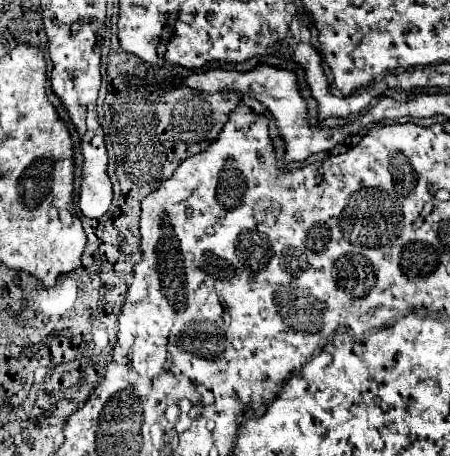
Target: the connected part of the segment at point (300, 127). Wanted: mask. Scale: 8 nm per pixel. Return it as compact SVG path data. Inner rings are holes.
M260 65L252 71L238 73L238 71L224 71L224 69L210 69L210 71L194 71L184 79L184 85L204 91L204 93L218 93L218 91L240 91L248 93L250 97L258 99L264 103L264 107L270 111L274 117L274 123L278 127L280 137L286 143L286 153L284 153L284 163L288 161L306 161L310 155L320 153L320 151L330 151L338 143L342 143L346 137L354 135L356 121L344 127L336 129L320 129L320 127L310 127L306 123L306 101L300 97L300 89L296 83L296 75L292 71L276 69L276 67L266 67Z

